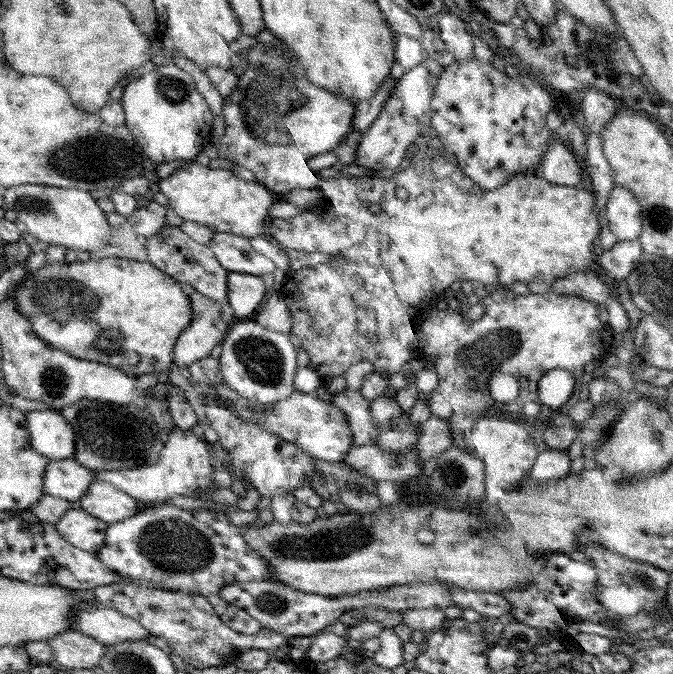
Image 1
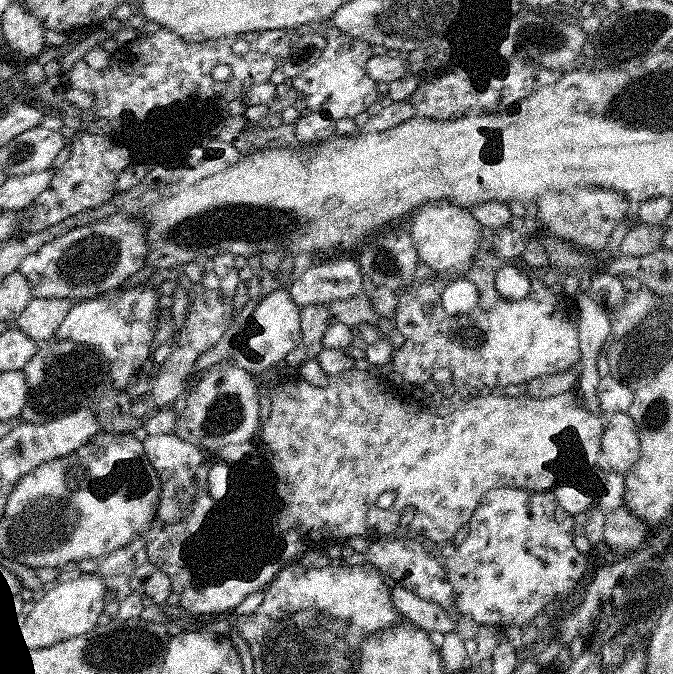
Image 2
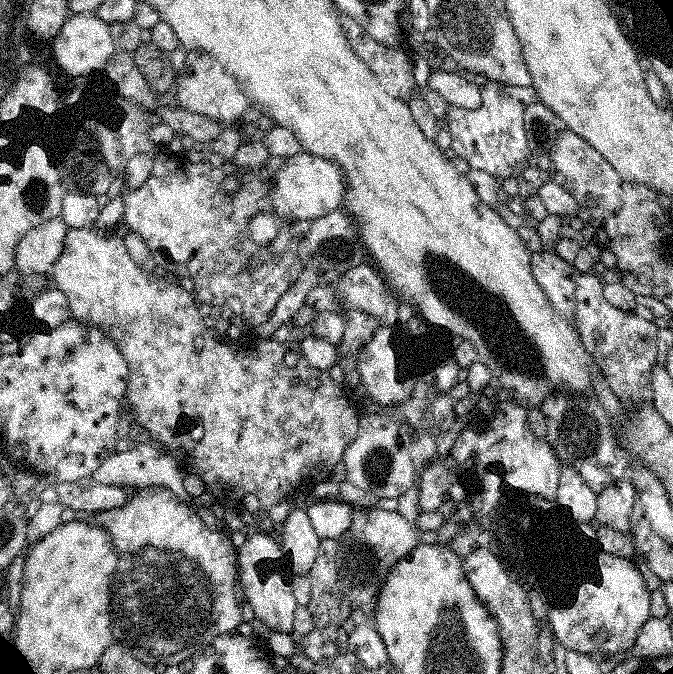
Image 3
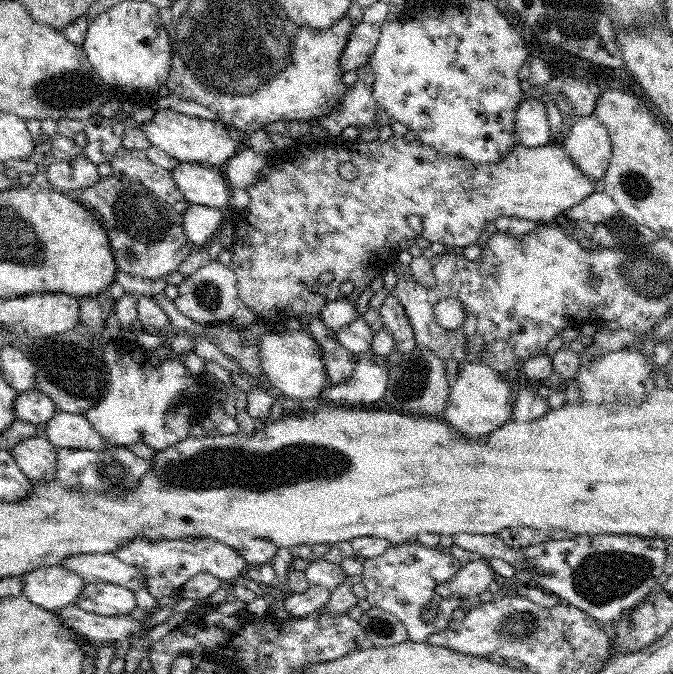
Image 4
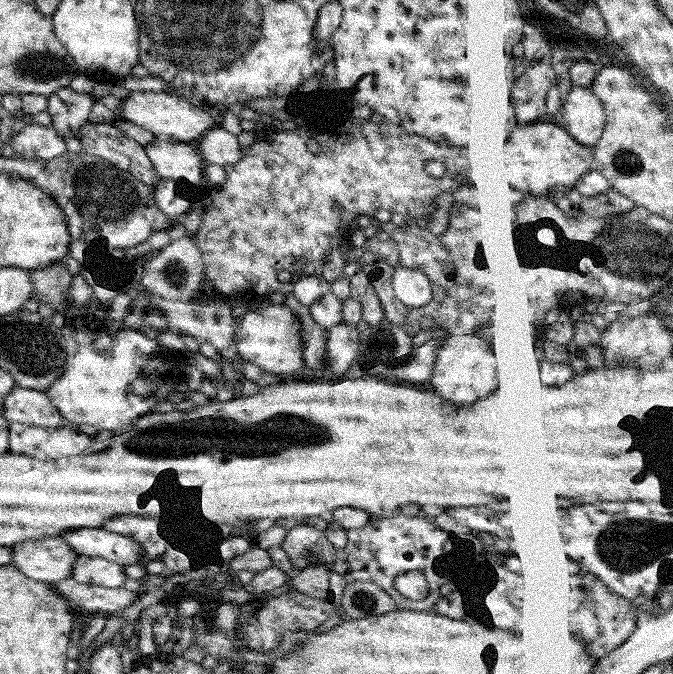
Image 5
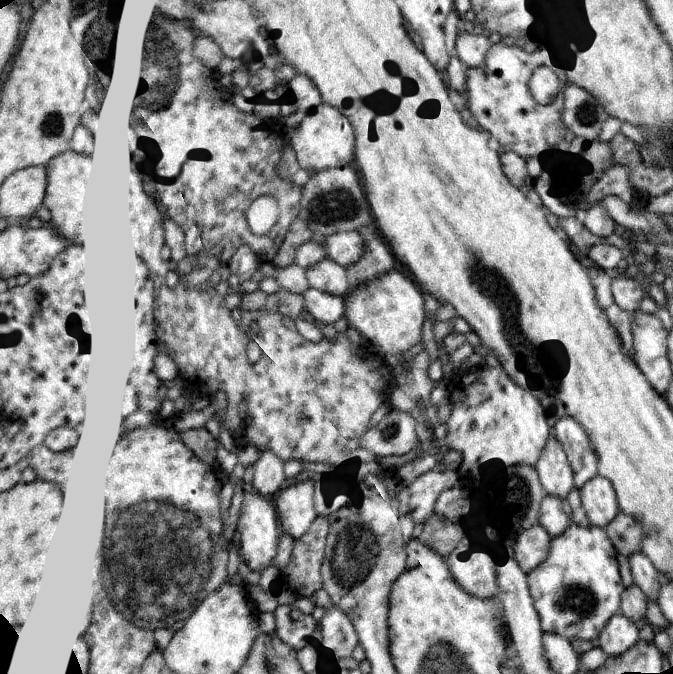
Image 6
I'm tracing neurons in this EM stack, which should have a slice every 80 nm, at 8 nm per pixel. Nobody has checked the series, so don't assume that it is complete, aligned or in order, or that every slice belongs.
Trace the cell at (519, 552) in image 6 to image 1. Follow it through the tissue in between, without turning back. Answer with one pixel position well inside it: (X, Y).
(52, 435)

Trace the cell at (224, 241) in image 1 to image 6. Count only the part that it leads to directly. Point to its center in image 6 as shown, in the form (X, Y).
(295, 513)

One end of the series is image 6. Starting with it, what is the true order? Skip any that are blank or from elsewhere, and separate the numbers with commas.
6, 5, 4, 3, 2, 1

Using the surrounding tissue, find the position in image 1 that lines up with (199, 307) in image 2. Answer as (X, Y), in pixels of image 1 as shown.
(266, 472)

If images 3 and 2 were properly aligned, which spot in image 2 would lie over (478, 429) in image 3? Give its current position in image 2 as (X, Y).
(167, 321)

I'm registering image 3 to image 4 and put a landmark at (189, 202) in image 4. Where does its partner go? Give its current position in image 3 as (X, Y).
(317, 536)

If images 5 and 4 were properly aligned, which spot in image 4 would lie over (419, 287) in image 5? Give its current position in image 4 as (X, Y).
(457, 311)

